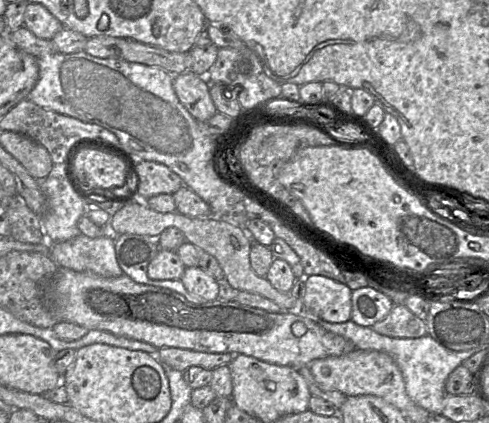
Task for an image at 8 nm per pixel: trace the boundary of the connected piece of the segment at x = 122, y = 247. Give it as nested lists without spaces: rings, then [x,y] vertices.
[[[122,234],[114,236],[115,236],[116,259],[124,275],[128,276],[136,283],[170,289],[181,294],[187,300],[193,303],[200,303],[200,300],[198,298],[193,297],[191,294],[188,293],[184,285],[181,283],[180,279],[152,280],[148,277],[147,267],[160,250],[157,238],[136,234]]]

